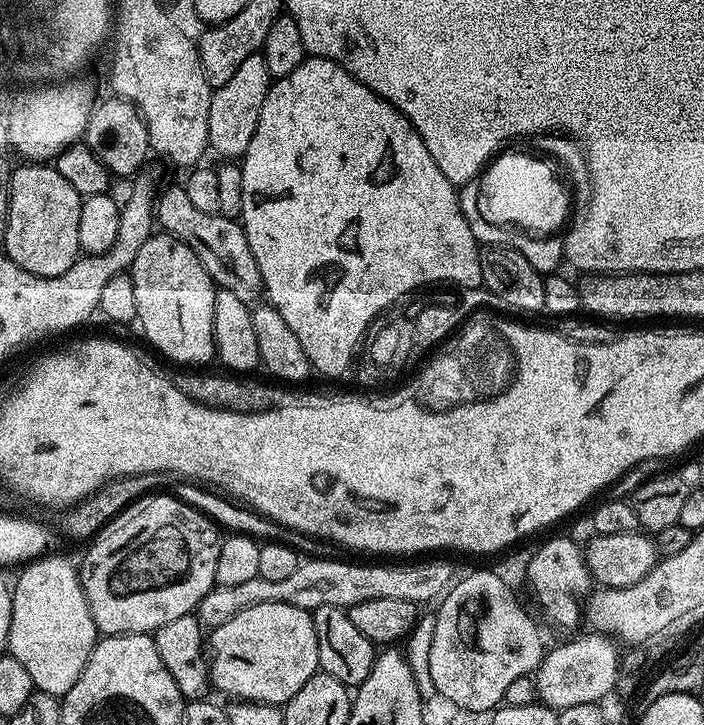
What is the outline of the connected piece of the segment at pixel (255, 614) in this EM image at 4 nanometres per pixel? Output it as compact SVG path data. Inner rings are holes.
M262 602L235 614L230 622L211 629L206 640L210 684L236 702L288 703L319 666L318 634L314 634L312 612L286 602Z

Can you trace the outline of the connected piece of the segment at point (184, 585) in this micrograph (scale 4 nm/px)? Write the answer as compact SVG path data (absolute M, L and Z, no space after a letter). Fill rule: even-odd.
M168 494L165 500L151 500L146 495L133 501L109 521L106 530L93 536L90 540L92 552L86 553L84 561L78 564L83 583L90 586L96 631L104 636L121 636L131 632L155 633L157 628L166 626L166 622L195 613L204 596L216 584L222 532L215 521L172 494Z

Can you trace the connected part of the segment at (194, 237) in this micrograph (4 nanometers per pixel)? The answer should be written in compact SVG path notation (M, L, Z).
M179 183L172 184L159 193L156 201L156 219L159 227L167 235L175 236L182 243L188 244L198 258L198 262L207 270L212 283L217 288L232 291L237 298L242 298L250 306L261 299L264 283L254 262L250 242L244 233L243 223L220 215L219 212L206 214L206 210L197 210L186 198L186 190Z

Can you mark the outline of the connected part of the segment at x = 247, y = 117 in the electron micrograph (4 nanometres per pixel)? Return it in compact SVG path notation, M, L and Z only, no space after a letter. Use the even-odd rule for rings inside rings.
M257 54L246 58L238 70L234 70L226 86L215 89L210 102L210 122L208 123L209 149L220 158L240 158L254 138L258 126L258 114L262 114L262 102L266 102L268 89L272 87L274 77L268 72L263 55Z

